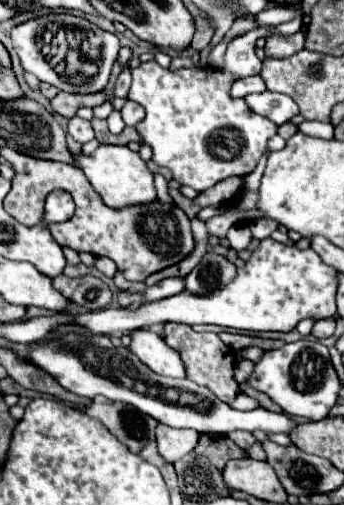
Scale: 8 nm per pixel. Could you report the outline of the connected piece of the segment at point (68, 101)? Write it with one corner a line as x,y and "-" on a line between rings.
58,92
50,104
52,104
52,110
54,114
58,116
64,116
64,118
72,118
76,116
76,110
82,108
82,106
100,106
102,102
106,100
104,92
98,92
98,94
68,94
68,92

